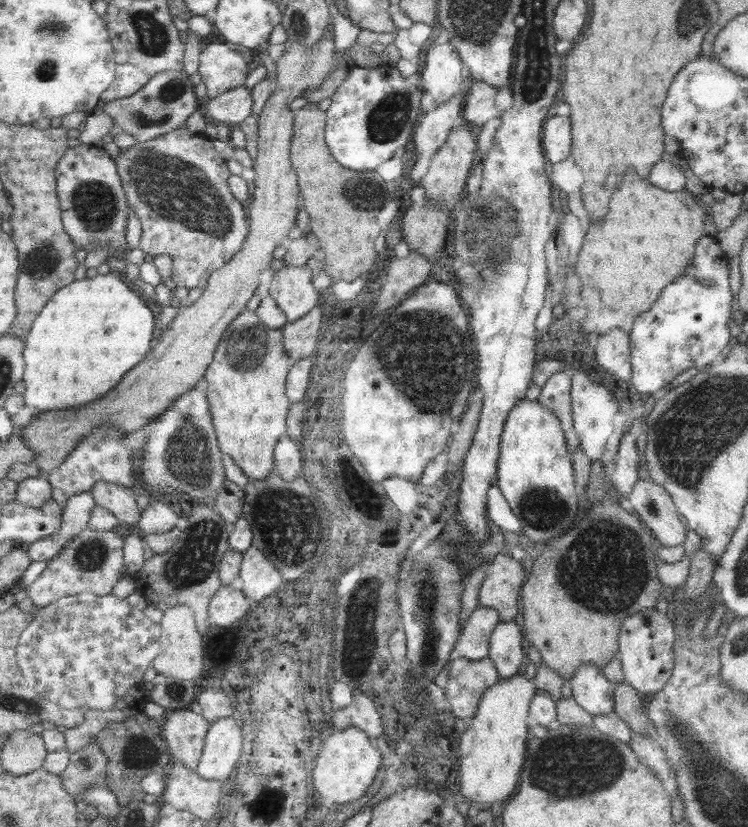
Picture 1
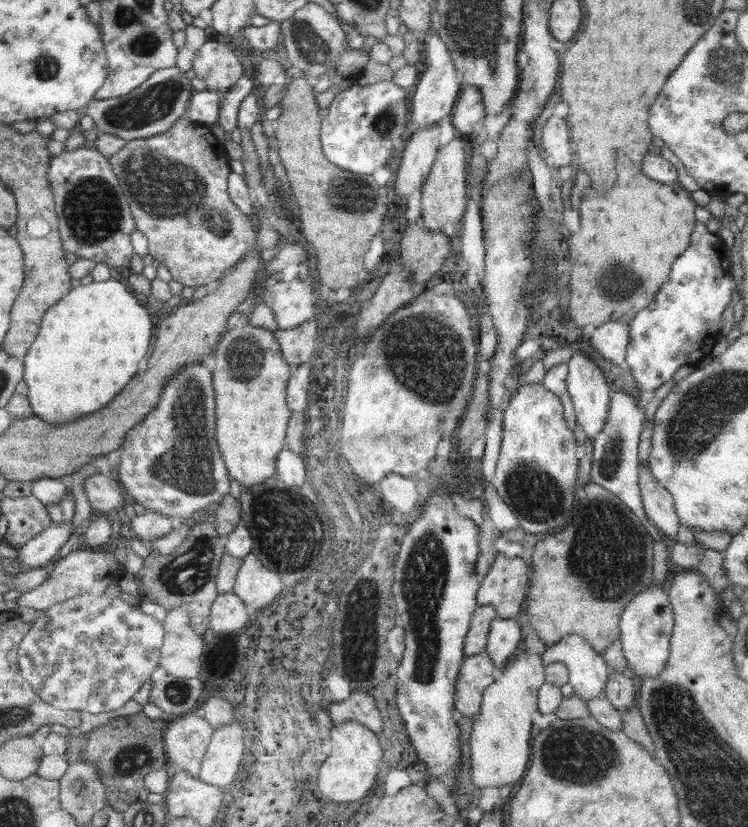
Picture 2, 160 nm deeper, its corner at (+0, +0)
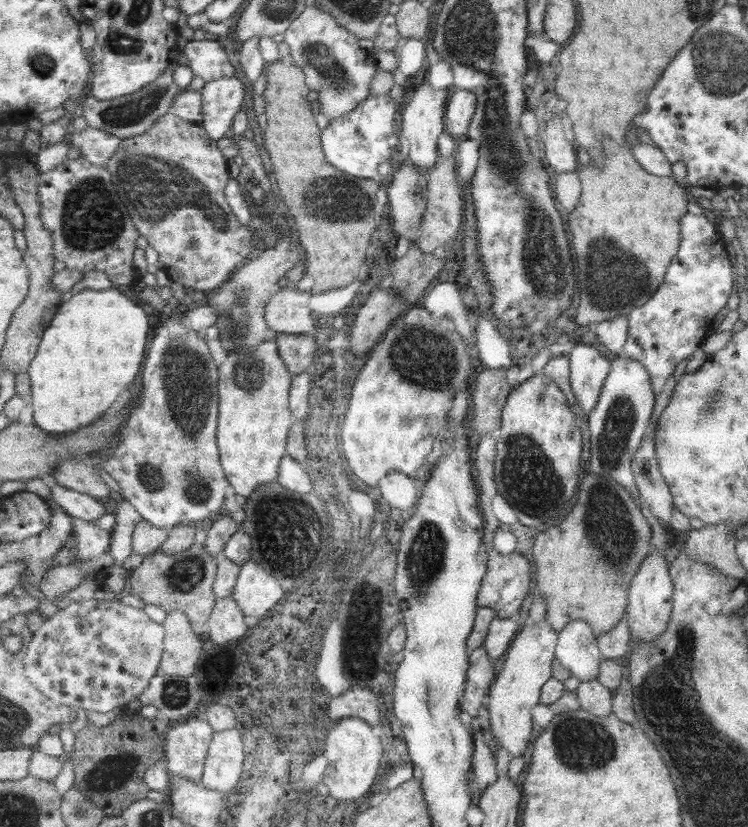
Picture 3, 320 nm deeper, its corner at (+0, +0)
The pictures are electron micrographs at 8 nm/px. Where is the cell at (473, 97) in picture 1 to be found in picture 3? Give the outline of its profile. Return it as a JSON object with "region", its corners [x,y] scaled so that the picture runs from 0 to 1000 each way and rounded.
{"region":[[[611,108],[596,123],[594,157],[607,164],[624,162],[627,150],[636,137],[638,122],[632,111]]]}

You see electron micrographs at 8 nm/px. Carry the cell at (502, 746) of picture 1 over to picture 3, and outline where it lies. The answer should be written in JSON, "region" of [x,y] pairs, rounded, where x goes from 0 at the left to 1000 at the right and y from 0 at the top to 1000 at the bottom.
{"region":[[[730,750],[705,752],[682,778],[671,811],[666,813],[663,822],[654,830],[647,862],[654,867],[667,908],[678,907],[687,917],[706,907],[713,874],[709,857],[722,850],[725,828],[738,820],[737,804],[742,798],[745,771],[745,764]]]}

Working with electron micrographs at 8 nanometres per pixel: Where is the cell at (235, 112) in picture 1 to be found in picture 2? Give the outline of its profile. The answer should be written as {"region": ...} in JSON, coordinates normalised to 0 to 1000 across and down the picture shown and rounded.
{"region":[[[259,110],[247,140],[263,150],[279,154],[291,145],[299,116],[302,114],[297,115],[294,110]]]}

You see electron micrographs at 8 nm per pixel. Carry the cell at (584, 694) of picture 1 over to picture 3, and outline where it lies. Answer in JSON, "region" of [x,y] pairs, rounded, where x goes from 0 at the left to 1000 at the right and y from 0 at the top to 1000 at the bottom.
{"region":[[[766,750],[745,764],[741,796],[775,825],[798,821],[806,798],[798,780],[798,769],[782,750]]]}

